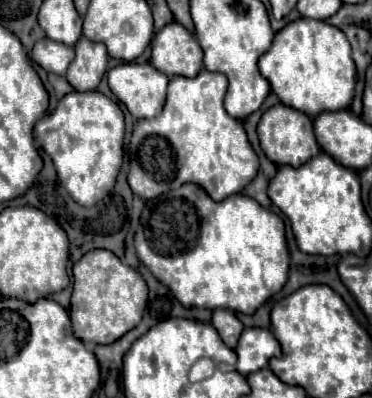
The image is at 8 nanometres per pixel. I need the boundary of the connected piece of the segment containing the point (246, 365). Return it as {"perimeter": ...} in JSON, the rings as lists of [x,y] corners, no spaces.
{"perimeter":[[[248,327],[240,335],[240,341],[236,345],[236,371],[242,375],[248,375],[256,369],[268,367],[270,357],[276,357],[280,353],[280,343],[268,329],[260,327]]]}

